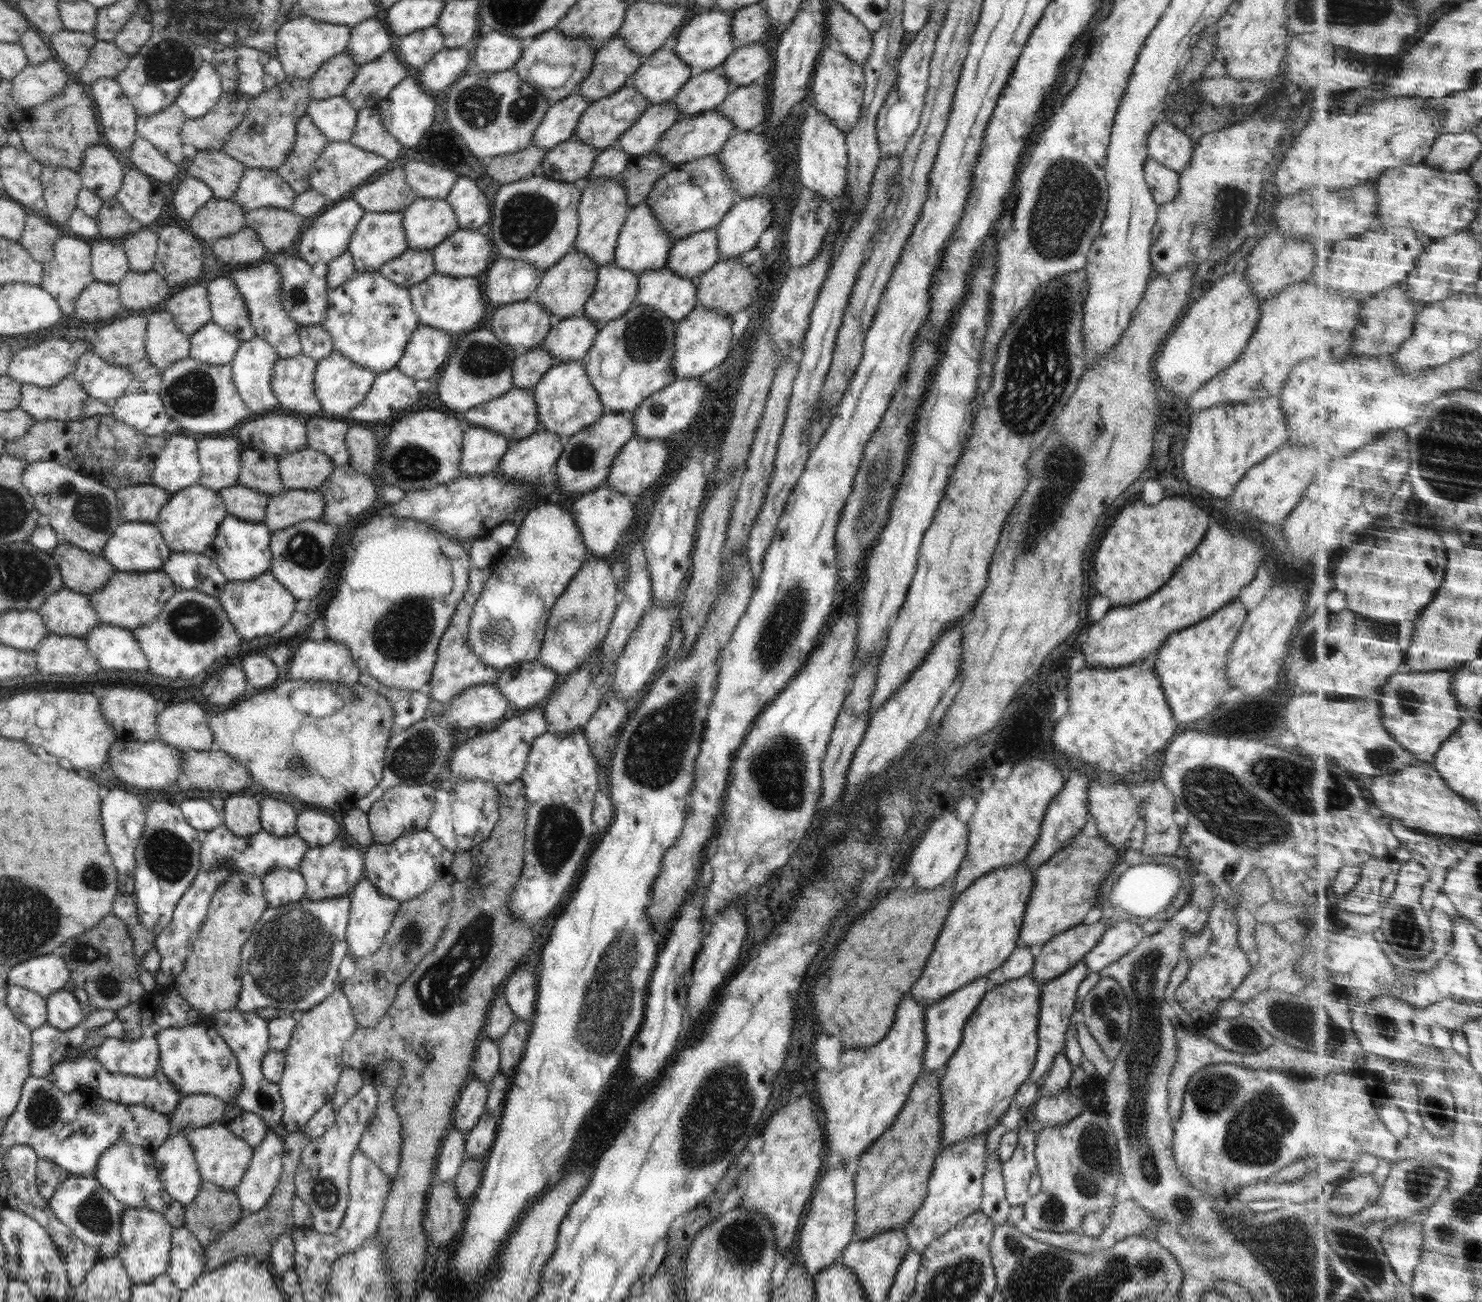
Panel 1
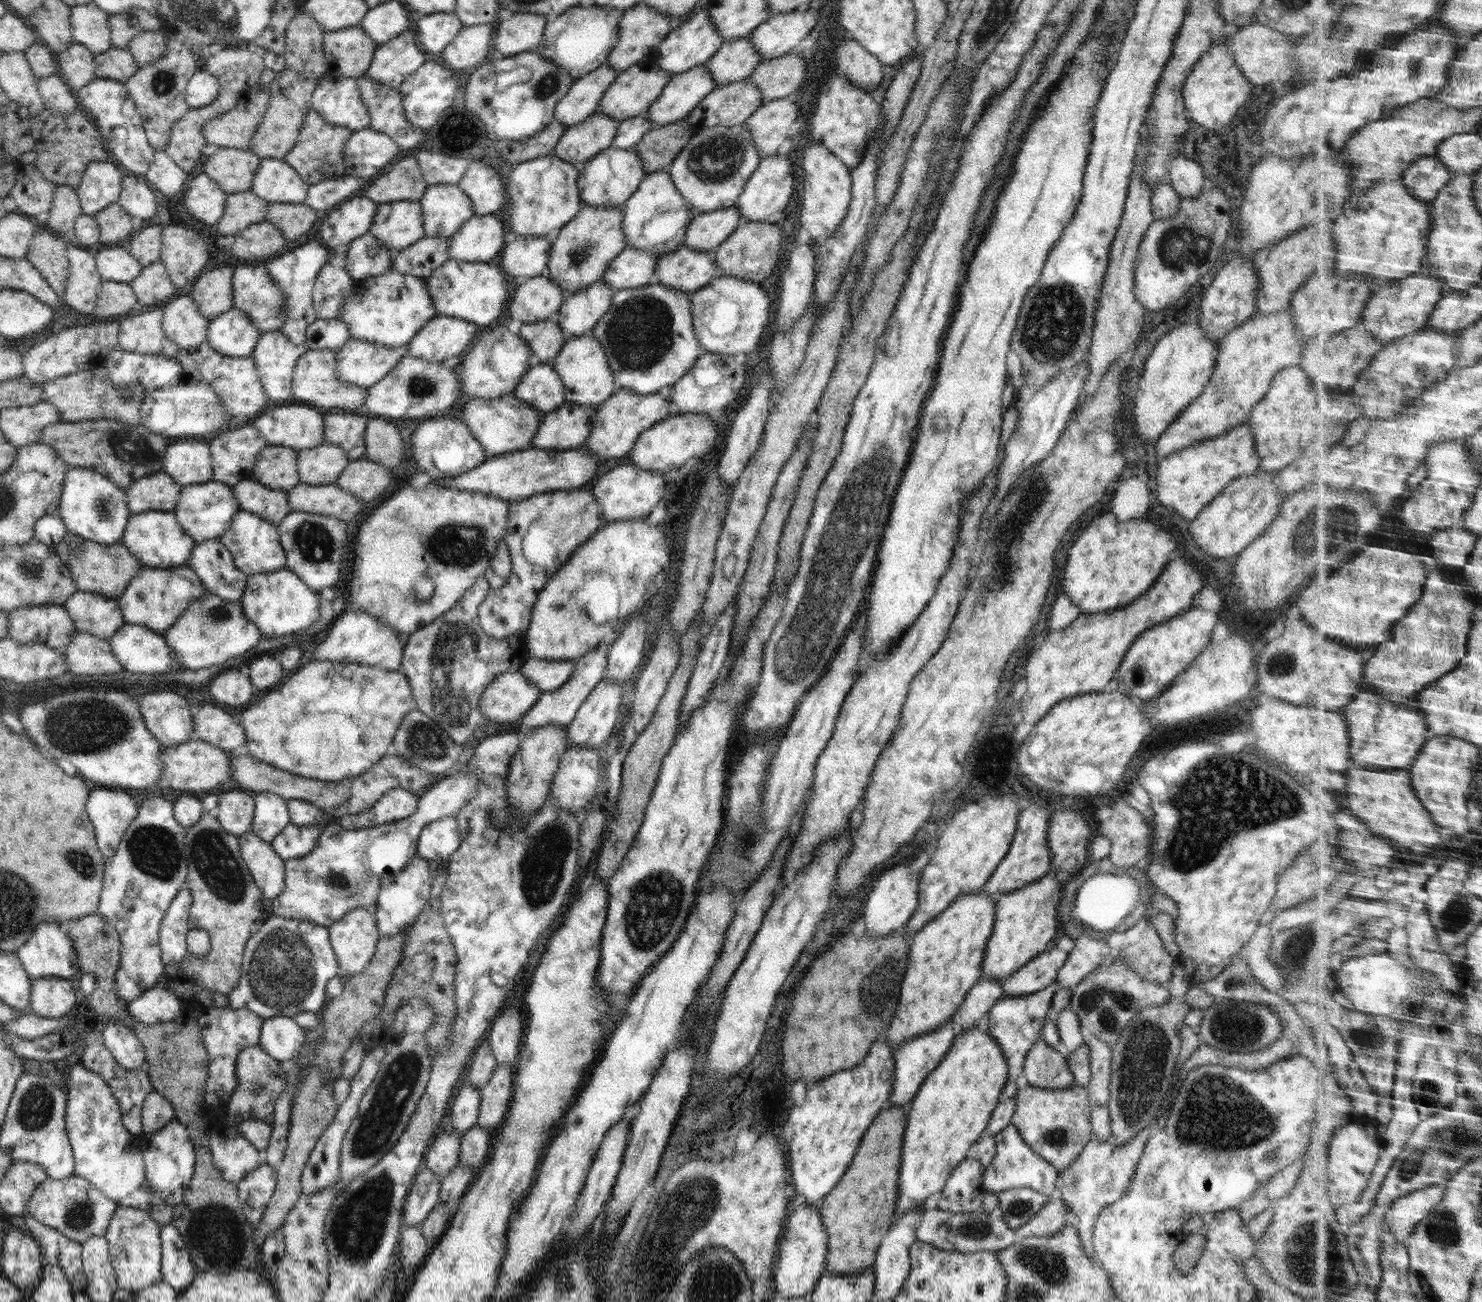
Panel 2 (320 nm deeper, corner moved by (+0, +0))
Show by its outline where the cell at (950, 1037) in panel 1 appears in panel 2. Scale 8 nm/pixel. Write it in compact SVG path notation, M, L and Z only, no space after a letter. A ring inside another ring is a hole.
M949 1020L940 1028L915 1036L893 1050L895 1064L894 1084L888 1104L908 1107L917 1090L922 1086L927 1074L938 1066L946 1051L952 1046L956 1035L954 1034L953 1022Z

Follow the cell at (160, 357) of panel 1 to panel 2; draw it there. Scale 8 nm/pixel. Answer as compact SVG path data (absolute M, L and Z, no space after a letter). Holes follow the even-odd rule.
M177 296L162 310L162 330L166 338L180 349L196 347L206 341L210 320L198 312L192 298Z

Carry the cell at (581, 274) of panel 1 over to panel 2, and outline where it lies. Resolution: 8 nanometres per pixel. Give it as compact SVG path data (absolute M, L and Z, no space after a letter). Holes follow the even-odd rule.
M583 204L580 210L552 236L547 265L548 280L554 282L562 292L580 287L588 288L600 281L608 265L628 246L622 221L623 211L620 209ZM570 266L578 266L576 270L580 274L580 280L576 284L568 284L562 280L562 274Z

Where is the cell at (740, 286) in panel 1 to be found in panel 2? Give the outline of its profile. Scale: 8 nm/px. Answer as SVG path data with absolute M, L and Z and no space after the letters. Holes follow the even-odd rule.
M775 219L752 222L742 220L734 229L733 234L718 247L714 266L721 272L721 276L732 276L738 280L762 283L769 277L782 250L782 232Z

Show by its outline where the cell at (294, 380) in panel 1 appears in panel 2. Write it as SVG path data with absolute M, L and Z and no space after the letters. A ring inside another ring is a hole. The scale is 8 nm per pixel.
M308 349L297 361L292 377L292 392L296 400L302 400L302 404L312 406L314 409L328 412L330 408L342 408L344 410L364 410L364 399L367 389L345 383L339 380L337 375L337 362L335 350Z

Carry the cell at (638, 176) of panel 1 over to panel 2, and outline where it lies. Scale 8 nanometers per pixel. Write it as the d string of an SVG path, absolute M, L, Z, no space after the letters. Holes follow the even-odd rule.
M685 119L650 129L634 147L642 159L646 174L666 171L694 133L695 129Z

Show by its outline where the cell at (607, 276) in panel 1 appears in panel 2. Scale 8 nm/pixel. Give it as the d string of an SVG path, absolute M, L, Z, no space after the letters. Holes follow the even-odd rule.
M627 246L608 265L602 280L614 290L640 288L654 282L657 254Z

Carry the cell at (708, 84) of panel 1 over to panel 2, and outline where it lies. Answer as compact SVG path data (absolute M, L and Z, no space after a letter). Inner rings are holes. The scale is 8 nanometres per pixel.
M748 37L723 41L722 46L705 65L718 88L749 79L760 61L761 56Z

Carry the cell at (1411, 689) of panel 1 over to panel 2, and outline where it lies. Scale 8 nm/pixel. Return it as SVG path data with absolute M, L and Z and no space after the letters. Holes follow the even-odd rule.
M1362 692L1352 704L1348 705L1346 712L1342 713L1348 718L1350 734L1352 734L1352 760L1355 769L1386 770L1410 769L1418 760L1418 756L1427 745L1426 732L1428 732L1427 718L1414 706L1404 706L1390 700L1376 696L1374 692Z

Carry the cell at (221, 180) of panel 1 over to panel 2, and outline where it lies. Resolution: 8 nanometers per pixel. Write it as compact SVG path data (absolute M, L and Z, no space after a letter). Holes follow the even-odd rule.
M220 147L215 153L204 157L202 173L213 178L226 193L250 191L261 159L248 149Z

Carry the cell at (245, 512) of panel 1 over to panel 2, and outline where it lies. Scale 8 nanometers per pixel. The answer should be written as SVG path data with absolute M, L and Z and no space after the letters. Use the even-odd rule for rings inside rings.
M254 478L237 482L233 493L242 511L257 514L274 525L279 525L291 511L285 491L267 487Z

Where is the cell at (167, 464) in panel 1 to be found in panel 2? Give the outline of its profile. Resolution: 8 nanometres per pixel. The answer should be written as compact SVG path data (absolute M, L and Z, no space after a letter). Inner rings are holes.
M207 441L170 442L162 471L183 487L213 480L211 452Z

